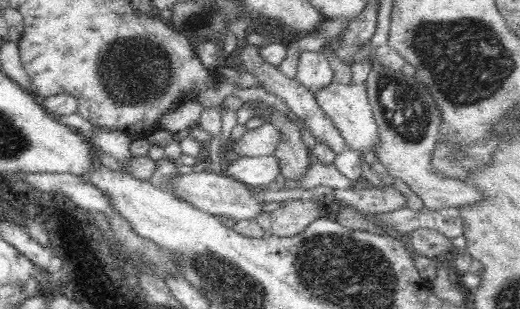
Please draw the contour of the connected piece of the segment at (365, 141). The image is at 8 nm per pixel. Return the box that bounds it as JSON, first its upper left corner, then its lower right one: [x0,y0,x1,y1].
[314,82,382,153]

